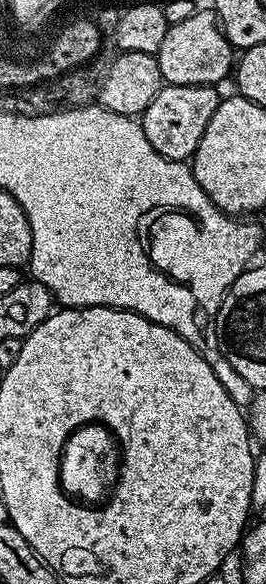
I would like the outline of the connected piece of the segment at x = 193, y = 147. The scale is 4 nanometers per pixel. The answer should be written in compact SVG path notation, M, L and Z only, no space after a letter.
M165 83L158 94L154 94L154 102L150 102L139 117L146 142L150 142L150 146L154 146L162 158L191 161L192 155L198 150L198 142L202 142L202 134L206 134L210 118L214 118L214 110L218 110L220 105L222 96L216 91L210 84Z

